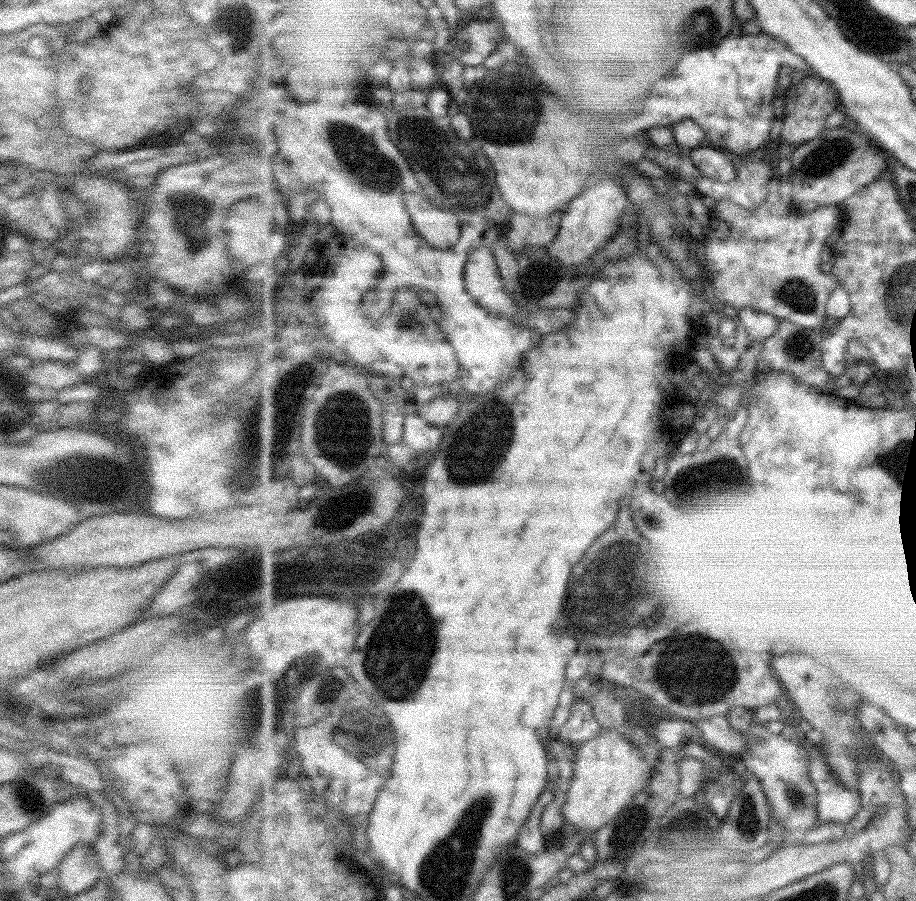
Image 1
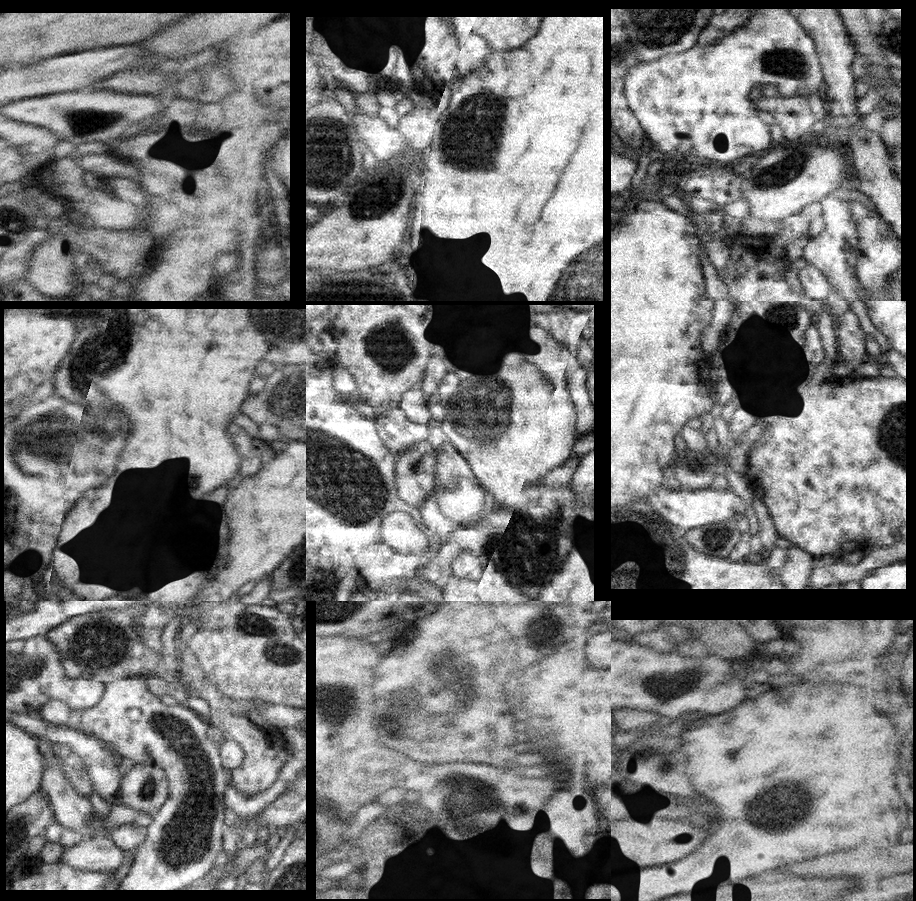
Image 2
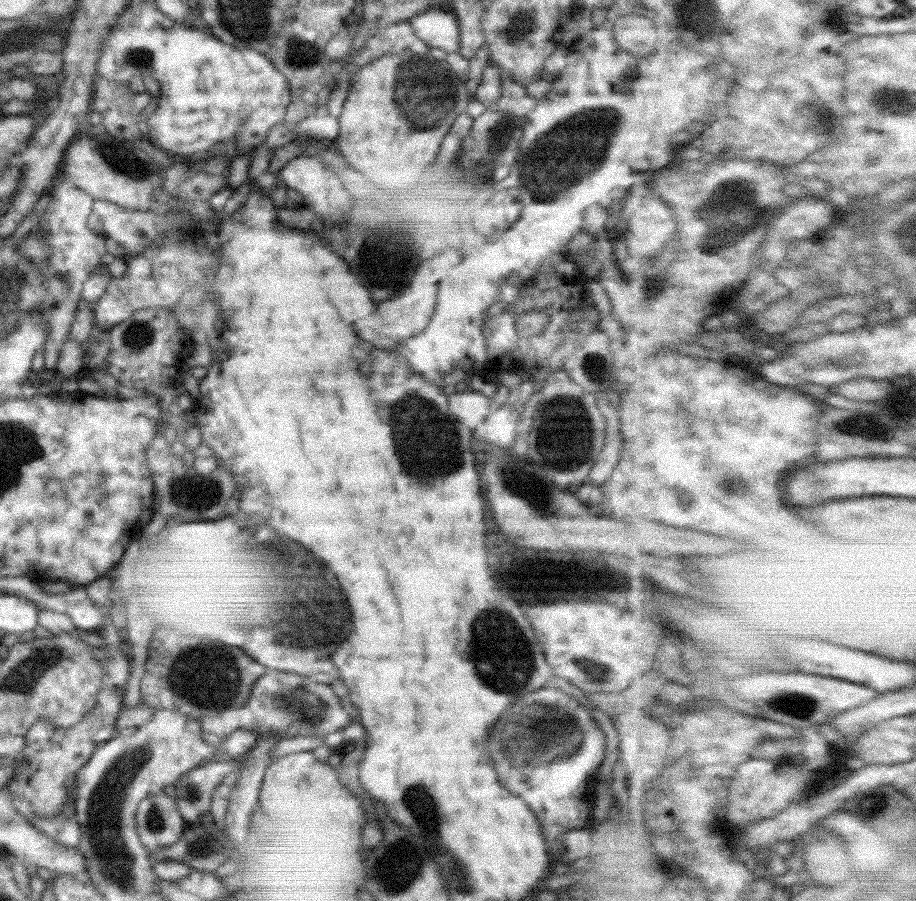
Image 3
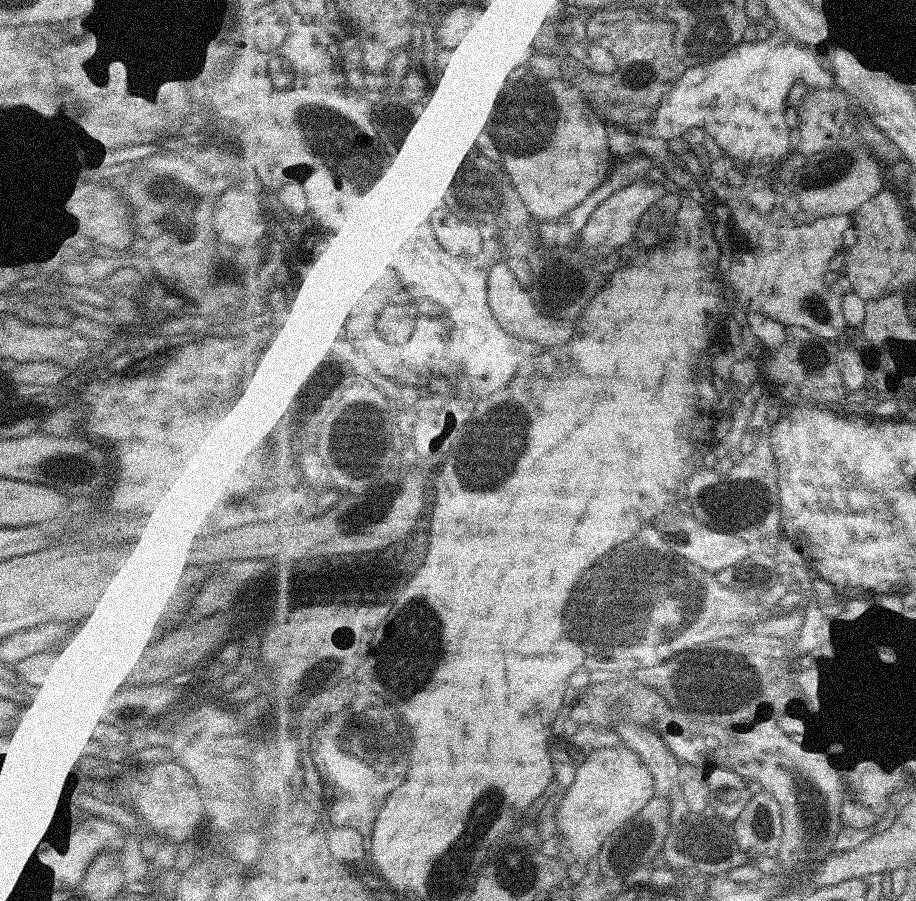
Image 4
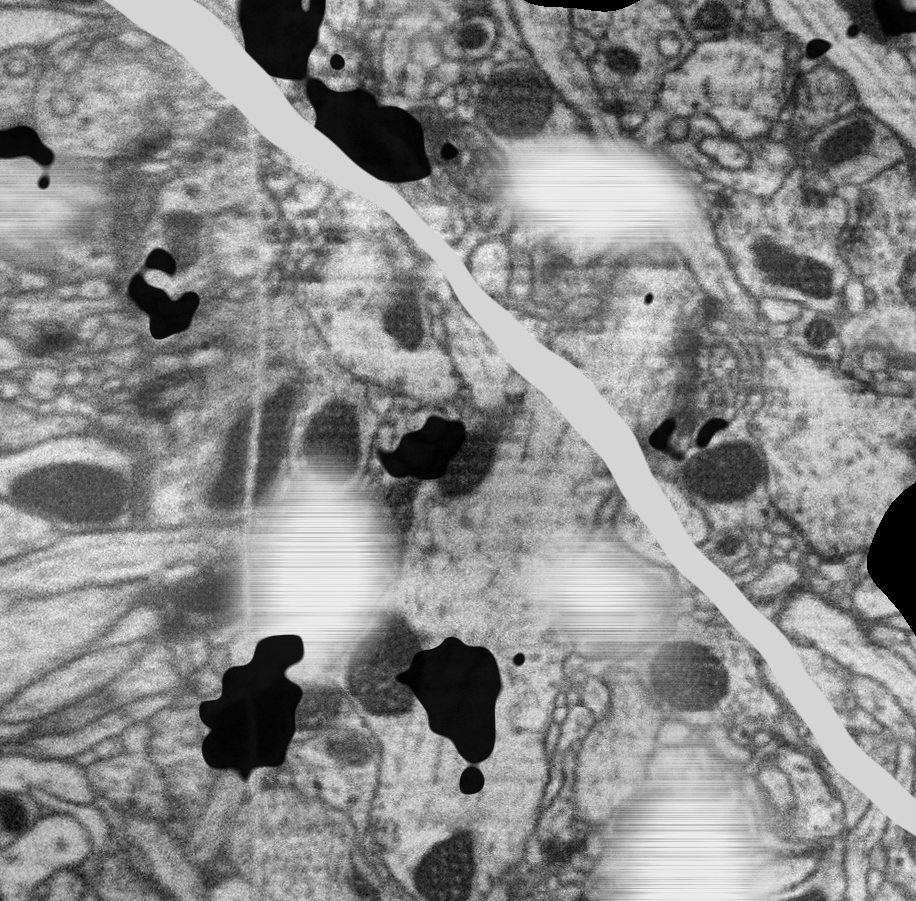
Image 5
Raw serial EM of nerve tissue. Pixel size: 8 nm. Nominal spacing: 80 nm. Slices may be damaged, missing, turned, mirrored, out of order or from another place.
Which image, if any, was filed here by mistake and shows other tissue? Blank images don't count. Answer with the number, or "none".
none

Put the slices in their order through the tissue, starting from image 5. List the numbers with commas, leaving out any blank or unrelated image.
5, 1, 4, 3, 2

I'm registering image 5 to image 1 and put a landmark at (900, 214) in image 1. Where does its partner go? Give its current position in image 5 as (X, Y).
(914, 201)

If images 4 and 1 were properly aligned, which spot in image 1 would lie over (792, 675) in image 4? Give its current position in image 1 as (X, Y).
(766, 658)

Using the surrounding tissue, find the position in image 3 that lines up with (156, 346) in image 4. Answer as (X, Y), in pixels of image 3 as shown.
(737, 359)

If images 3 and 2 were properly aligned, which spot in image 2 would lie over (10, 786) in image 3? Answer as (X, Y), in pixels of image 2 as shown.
(292, 755)

